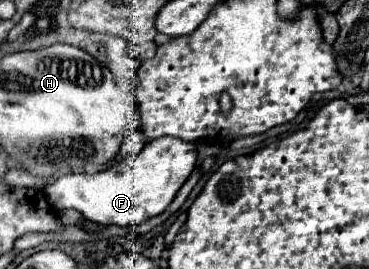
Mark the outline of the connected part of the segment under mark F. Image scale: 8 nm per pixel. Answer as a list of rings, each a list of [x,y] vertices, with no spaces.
[[[160,137],[156,141],[150,141],[138,157],[126,159],[124,165],[114,165],[114,167],[100,171],[100,173],[94,173],[94,175],[88,175],[88,173],[62,175],[52,185],[44,187],[44,195],[48,197],[48,201],[52,203],[52,207],[56,211],[76,209],[92,223],[100,223],[100,225],[140,225],[140,223],[160,215],[172,203],[178,189],[184,185],[184,181],[194,171],[196,159],[198,159],[198,151],[196,151],[194,143],[188,143],[188,141],[182,141],[182,139],[176,139],[176,137]]]

